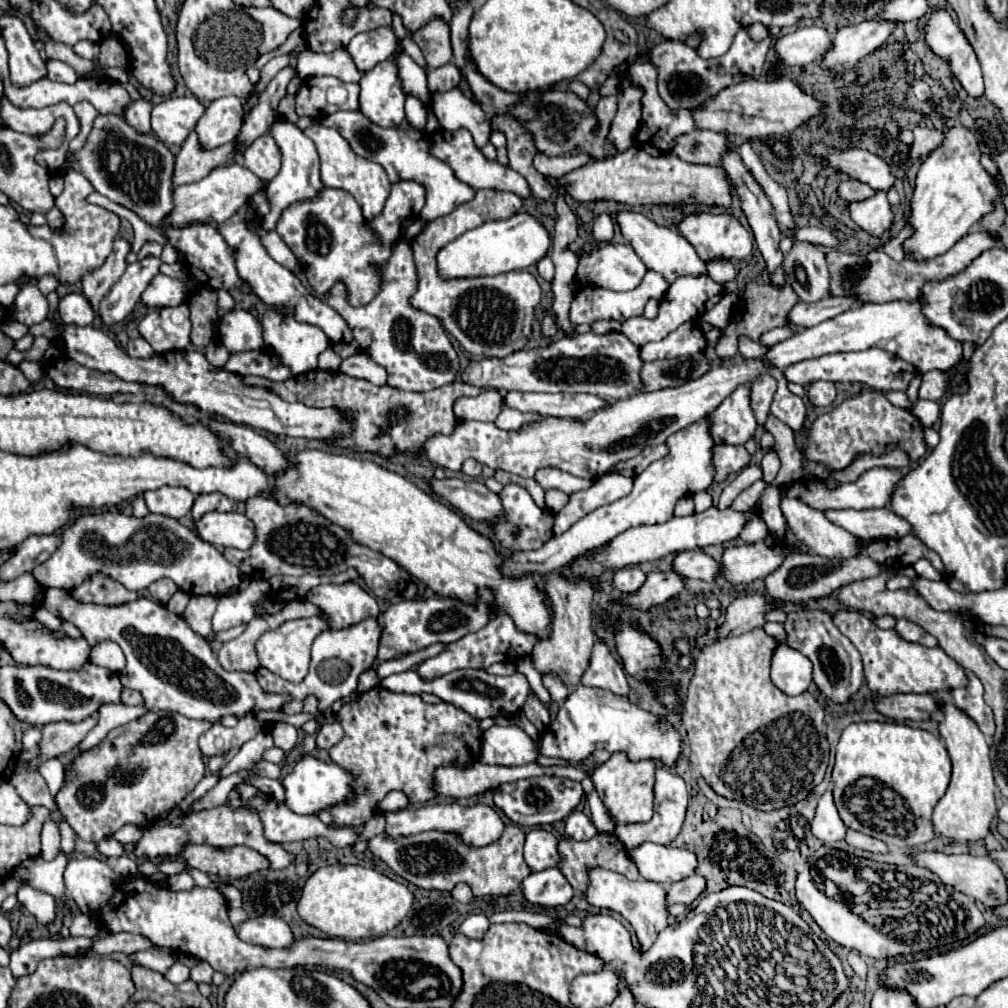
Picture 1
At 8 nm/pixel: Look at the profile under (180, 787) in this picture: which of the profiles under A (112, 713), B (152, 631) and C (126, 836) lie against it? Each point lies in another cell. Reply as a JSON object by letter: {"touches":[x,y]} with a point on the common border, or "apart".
{"A":{"touches":[111,730]},"B":{"touches":[183,714]},"C":{"touches":[127,824]}}

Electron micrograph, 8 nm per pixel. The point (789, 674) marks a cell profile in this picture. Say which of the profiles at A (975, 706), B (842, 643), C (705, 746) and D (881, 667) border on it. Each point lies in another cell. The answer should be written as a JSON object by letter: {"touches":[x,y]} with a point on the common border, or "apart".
{"A":"apart","B":{"touches":[804,656]},"C":{"touches":[774,682]},"D":"apart"}

